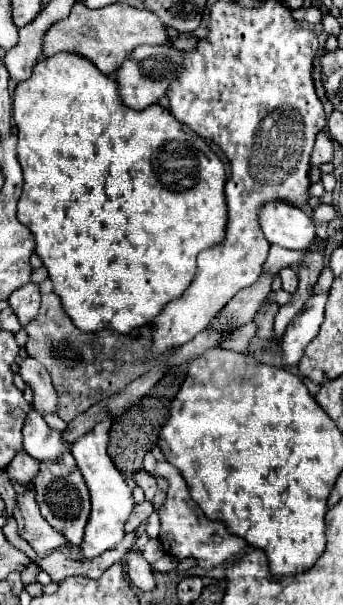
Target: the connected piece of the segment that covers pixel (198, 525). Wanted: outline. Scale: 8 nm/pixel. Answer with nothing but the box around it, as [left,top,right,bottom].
[153,462,247,568]

